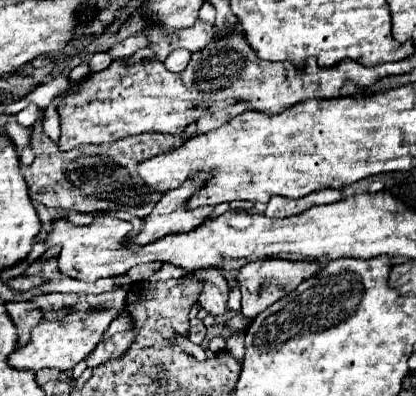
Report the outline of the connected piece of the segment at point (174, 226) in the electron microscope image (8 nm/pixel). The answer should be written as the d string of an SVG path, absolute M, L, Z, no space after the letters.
M199 173L197 177L181 183L177 189L163 193L163 197L155 203L151 215L143 217L143 229L129 237L125 243L127 245L147 245L153 243L169 233L183 233L189 229L195 229L201 225L209 211L207 209L195 209L189 211L185 209L185 201L209 179L209 173Z

